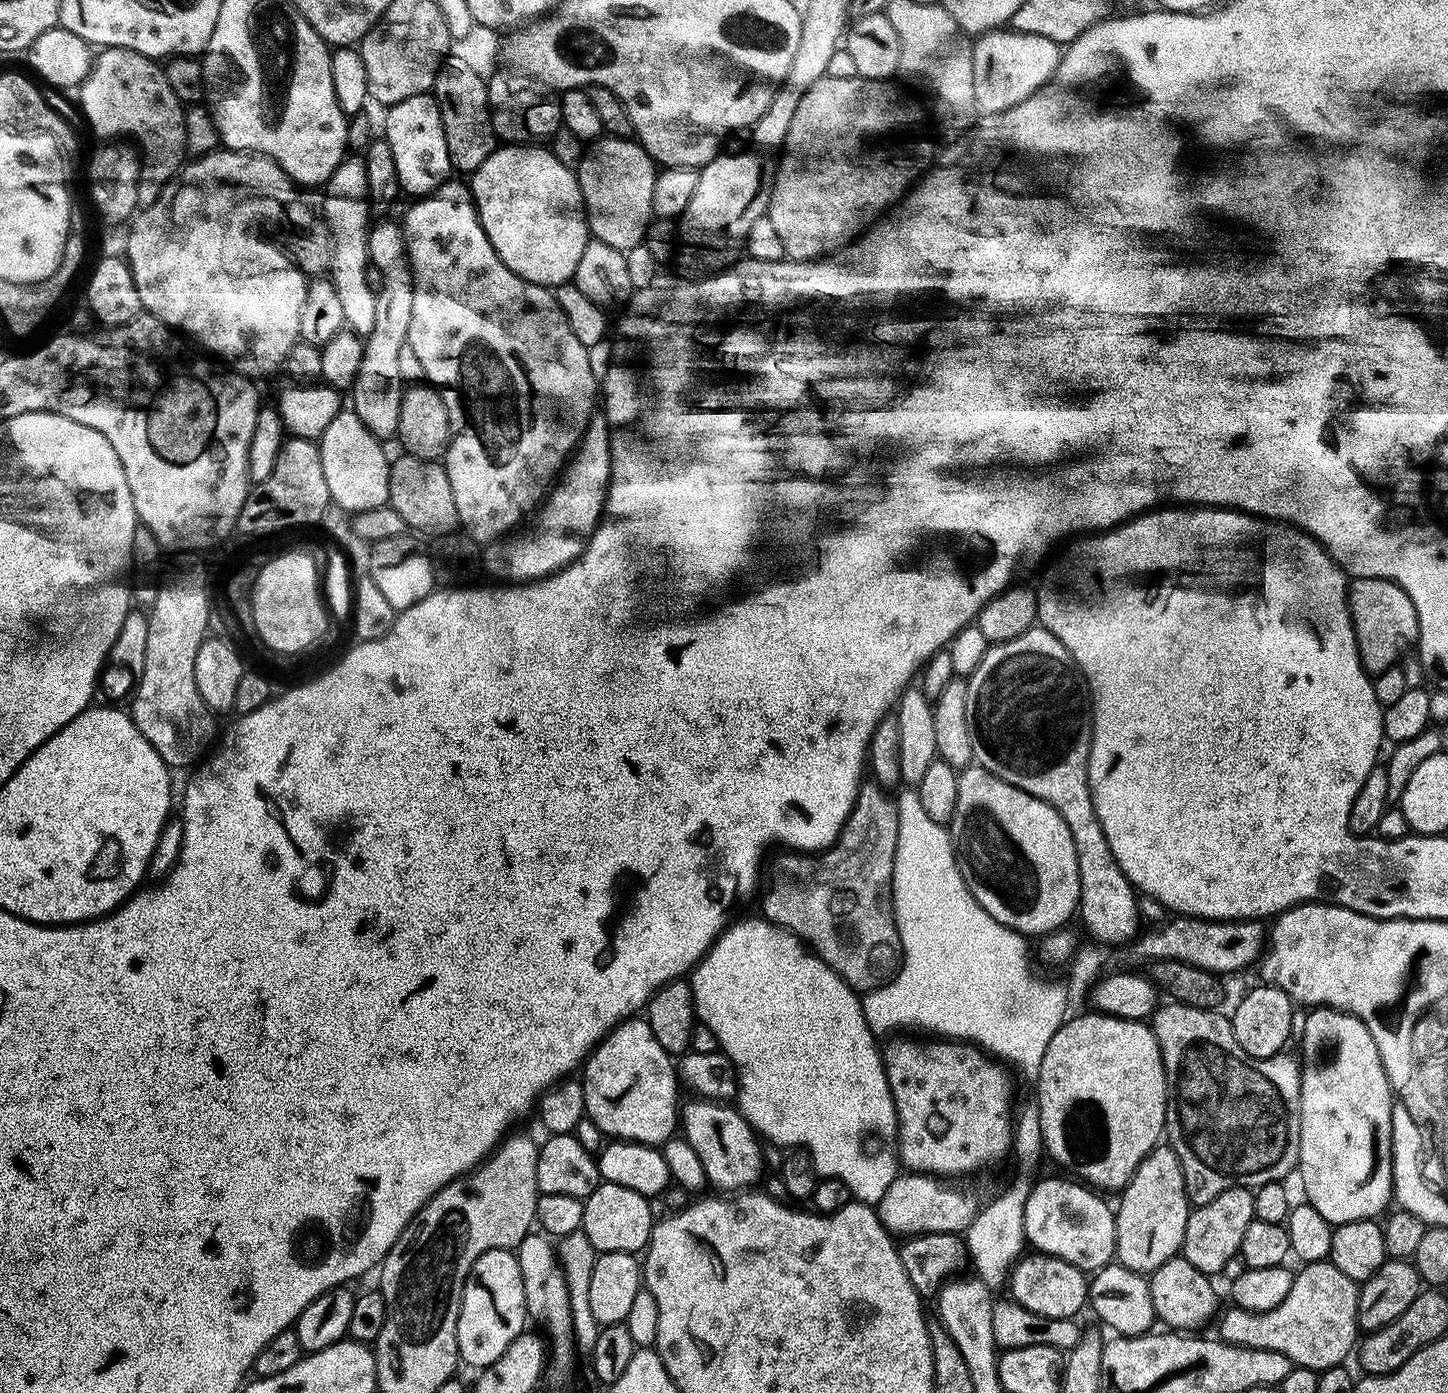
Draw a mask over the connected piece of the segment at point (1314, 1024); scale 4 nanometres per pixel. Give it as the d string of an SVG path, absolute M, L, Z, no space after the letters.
M1322 1008L1311 1013L1312 1016L1304 1024L1304 1044L1308 1048L1324 1048L1327 1044L1333 1044L1336 1047L1336 1057L1333 1058L1332 1064L1325 1068L1308 1068L1304 1074L1304 1085L1302 1086L1302 1102L1300 1103L1300 1131L1298 1139L1300 1141L1300 1166L1298 1177L1304 1183L1304 1192L1307 1203L1312 1205L1326 1222L1333 1226L1349 1224L1350 1222L1362 1222L1363 1220L1376 1220L1391 1205L1394 1200L1392 1187L1394 1186L1394 1174L1392 1173L1392 1110L1394 1101L1394 1089L1392 1083L1388 1081L1388 1075L1384 1069L1382 1058L1378 1054L1378 1046L1370 1034L1370 1030L1358 1018L1354 1018L1345 1012L1336 1012L1333 1008Z

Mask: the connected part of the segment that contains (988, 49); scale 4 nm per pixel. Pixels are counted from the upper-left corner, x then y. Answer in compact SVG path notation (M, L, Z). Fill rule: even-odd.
M1011 30L985 32L973 43L974 98L984 116L997 116L1022 106L1056 76L1062 61L1061 45L1046 38Z

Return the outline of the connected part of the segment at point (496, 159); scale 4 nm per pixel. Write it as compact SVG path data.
M544 146L497 147L496 153L490 158L486 158L486 163L484 163L477 172L471 173L470 187L482 226L486 230L486 234L490 238L494 250L498 250L498 256L502 258L502 262L506 262L506 266L510 270L514 270L514 274L518 274L518 278L526 278L526 282L530 282L534 286L542 286L543 288L555 290L563 286L563 284L571 284L575 281L576 271L582 262L582 254L586 254L586 246L590 239L590 233L588 230L588 214L584 210L584 195L580 189L579 175L577 175L573 169L571 172L554 153L547 152L547 150L542 147Z

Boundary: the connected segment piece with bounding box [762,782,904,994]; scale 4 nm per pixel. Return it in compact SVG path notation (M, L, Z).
M865 783L835 844L827 852L819 854L784 854L788 856L778 857L772 864L772 881L764 896L763 919L794 933L858 994L871 994L888 987L900 973L904 958L896 916L886 903L892 891L894 866L898 863L896 855L900 813L897 801L888 796L891 795L879 784Z

